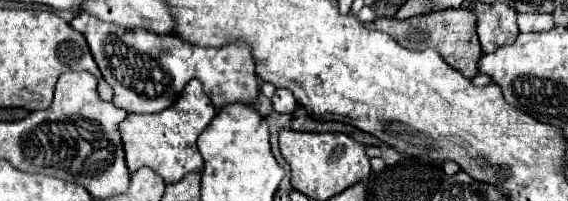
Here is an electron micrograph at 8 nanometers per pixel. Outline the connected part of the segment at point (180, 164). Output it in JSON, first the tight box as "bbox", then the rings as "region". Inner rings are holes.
{"bbox":[119,78,215,184],"region":[[[195,78],[185,86],[181,98],[163,112],[157,112],[153,116],[129,114],[119,126],[127,168],[135,172],[147,166],[153,172],[161,174],[165,184],[179,182],[189,172],[201,172],[203,158],[197,150],[197,138],[213,118],[215,118],[215,106],[203,92],[201,82],[197,82]]]}

